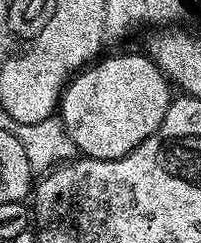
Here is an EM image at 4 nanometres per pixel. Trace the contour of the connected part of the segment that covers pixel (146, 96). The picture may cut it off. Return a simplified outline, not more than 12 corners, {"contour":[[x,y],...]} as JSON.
{"contour":[[146,54],[72,75],[58,114],[76,152],[116,159],[165,121]]}

